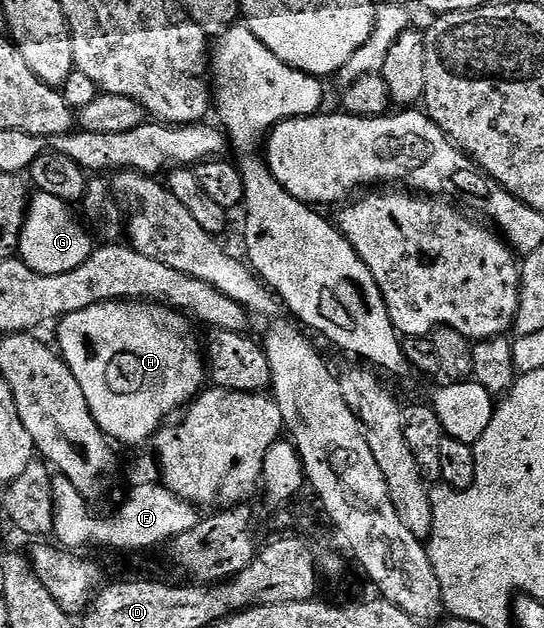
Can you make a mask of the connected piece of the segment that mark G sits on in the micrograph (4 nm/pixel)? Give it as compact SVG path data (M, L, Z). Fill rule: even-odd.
M36 192L30 198L27 218L21 231L18 256L31 269L45 275L61 275L81 267L89 259L93 248L87 229L75 218L75 213L68 202L57 199L57 195Z

